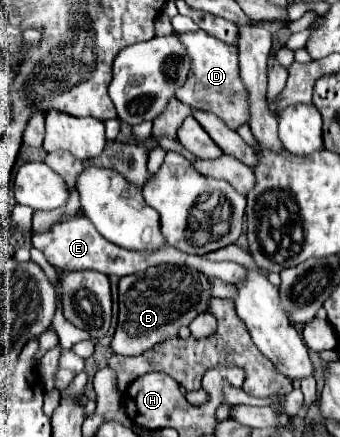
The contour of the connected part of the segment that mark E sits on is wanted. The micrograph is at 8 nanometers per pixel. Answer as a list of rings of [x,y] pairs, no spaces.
[[[85,215],[69,217],[61,223],[51,225],[43,233],[33,233],[33,245],[37,249],[41,249],[45,259],[57,269],[75,269],[75,271],[93,269],[93,271],[101,271],[105,275],[117,275],[117,277],[143,273],[151,265],[161,265],[161,263],[177,265],[179,255],[183,253],[171,245],[165,245],[165,247],[153,249],[153,251],[129,251],[129,249],[117,247],[111,241],[107,241],[103,235],[99,235],[95,225]]]

